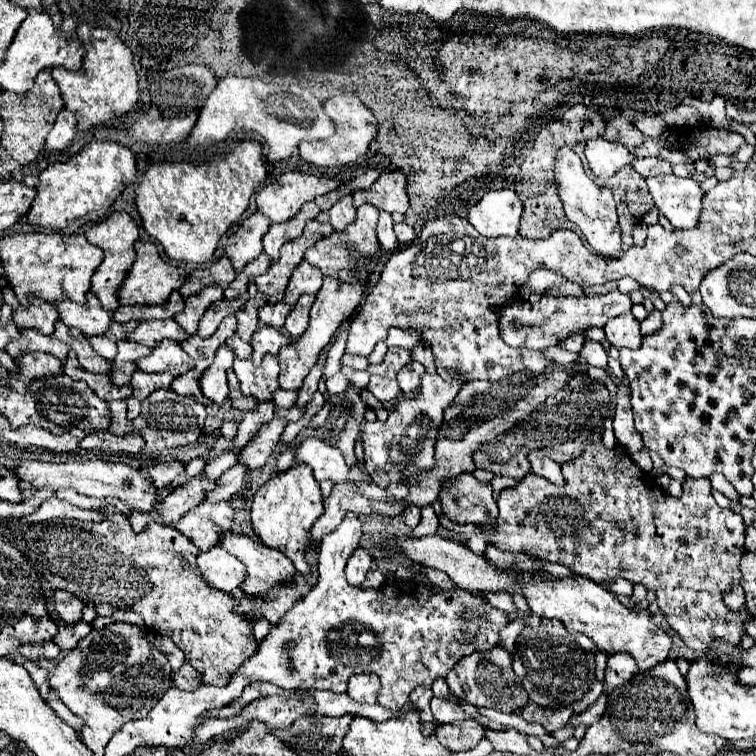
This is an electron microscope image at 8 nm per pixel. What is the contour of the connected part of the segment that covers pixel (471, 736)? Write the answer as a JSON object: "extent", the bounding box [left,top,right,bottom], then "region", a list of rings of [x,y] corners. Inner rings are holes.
{"extent":[437,719,485,751],"region":[[[465,719],[457,723],[437,725],[437,739],[451,751],[467,751],[473,749],[485,735],[485,727],[475,719]]]}

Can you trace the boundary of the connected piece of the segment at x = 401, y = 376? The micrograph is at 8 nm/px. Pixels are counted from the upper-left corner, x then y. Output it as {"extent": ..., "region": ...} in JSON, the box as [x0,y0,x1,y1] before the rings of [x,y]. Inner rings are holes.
{"extent":[397,361,425,393],"region":[[[411,361],[407,363],[399,373],[397,373],[397,381],[399,381],[399,387],[403,393],[413,393],[417,391],[419,387],[419,379],[421,379],[421,373],[425,371],[425,367],[417,361]]]}

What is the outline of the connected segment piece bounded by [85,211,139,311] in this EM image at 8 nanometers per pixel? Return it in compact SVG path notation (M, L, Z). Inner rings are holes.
M117 211L113 215L109 215L107 219L99 221L97 225L93 225L87 233L85 233L87 241L97 245L99 249L103 249L105 253L105 259L103 263L99 265L99 269L95 271L93 279L91 279L91 291L95 293L95 297L99 299L101 307L107 307L107 311L115 311L119 307L117 303L117 289L121 285L121 281L125 279L131 263L135 261L135 251L133 251L133 245L135 241L139 239L139 227L133 223L131 215L125 213L125 211Z

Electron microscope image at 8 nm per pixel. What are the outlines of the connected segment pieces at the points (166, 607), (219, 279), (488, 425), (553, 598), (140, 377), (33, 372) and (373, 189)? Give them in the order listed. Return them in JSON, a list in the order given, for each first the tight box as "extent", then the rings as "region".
[{"extent":[87,505,257,687],"region":[[[105,505],[91,511],[101,513],[101,521],[87,521],[87,535],[91,535],[91,547],[103,547],[103,551],[111,551],[111,555],[119,555],[123,563],[131,563],[131,567],[127,567],[127,571],[131,571],[127,579],[135,579],[135,583],[143,583],[143,591],[139,591],[139,599],[135,599],[131,607],[143,617],[147,631],[169,637],[185,653],[185,663],[191,663],[191,667],[195,667],[199,675],[203,675],[203,685],[217,685],[217,687],[227,685],[231,673],[235,673],[235,669],[255,653],[257,641],[253,639],[253,631],[243,619],[243,615],[233,613],[231,595],[209,587],[203,581],[195,565],[195,557],[199,549],[183,533],[179,533],[175,527],[169,525],[147,523],[145,531],[135,533],[129,523],[129,513],[123,513],[113,505]]]},{"extent":[209,257,235,289],"region":[[[221,257],[219,261],[211,263],[209,265],[209,273],[211,273],[211,279],[209,283],[219,283],[223,289],[235,279],[235,269],[231,267],[231,261],[227,257]]]},{"extent":[405,361,579,505],"region":[[[579,361],[565,365],[557,365],[553,363],[547,371],[539,373],[539,375],[531,375],[529,371],[521,371],[519,375],[511,375],[507,379],[501,379],[499,383],[489,383],[485,385],[483,381],[475,381],[475,383],[463,383],[457,401],[453,403],[453,417],[445,419],[437,437],[437,445],[435,445],[435,461],[437,465],[431,471],[423,471],[419,473],[419,483],[413,489],[411,487],[411,495],[405,499],[409,505],[429,505],[437,499],[437,493],[441,489],[441,483],[449,477],[459,475],[459,471],[473,471],[473,451],[485,443],[485,441],[493,441],[501,431],[511,429],[521,417],[533,413],[541,403],[545,403],[545,399],[549,395],[555,395],[555,391],[567,383],[569,379],[573,379],[577,375],[577,367]]]},{"extent":[519,571,671,671],"region":[[[537,571],[519,575],[523,577],[523,595],[533,613],[537,613],[539,617],[561,619],[569,631],[573,629],[593,639],[597,649],[607,653],[625,651],[637,661],[641,671],[647,671],[649,667],[655,667],[657,663],[669,657],[671,637],[667,631],[663,631],[653,623],[653,615],[647,609],[625,607],[603,585],[593,583],[591,579],[581,575],[577,575],[575,579],[561,579],[561,581],[555,581],[551,575],[537,581]]]},{"extent":[127,371,173,405],"region":[[[135,371],[133,377],[131,377],[131,389],[133,389],[133,395],[127,403],[135,405],[135,403],[141,403],[147,395],[151,395],[151,391],[163,387],[163,389],[169,389],[171,387],[171,377],[173,375],[167,375],[167,373],[145,373],[145,371]]]},{"extent":[15,351,63,393],"region":[[[35,351],[35,353],[27,353],[23,359],[21,359],[21,377],[25,385],[19,385],[15,387],[17,391],[25,393],[29,383],[33,379],[41,379],[41,377],[47,377],[47,375],[55,375],[55,373],[63,373],[63,363],[59,359],[55,359],[53,355],[47,355],[47,353],[41,353],[41,351]]]},{"extent":[353,171,409,213],"region":[[[393,171],[393,173],[381,173],[381,177],[365,191],[353,193],[355,207],[361,207],[363,203],[371,203],[381,211],[387,213],[407,213],[409,209],[409,197],[407,197],[407,177],[405,173]]]}]

